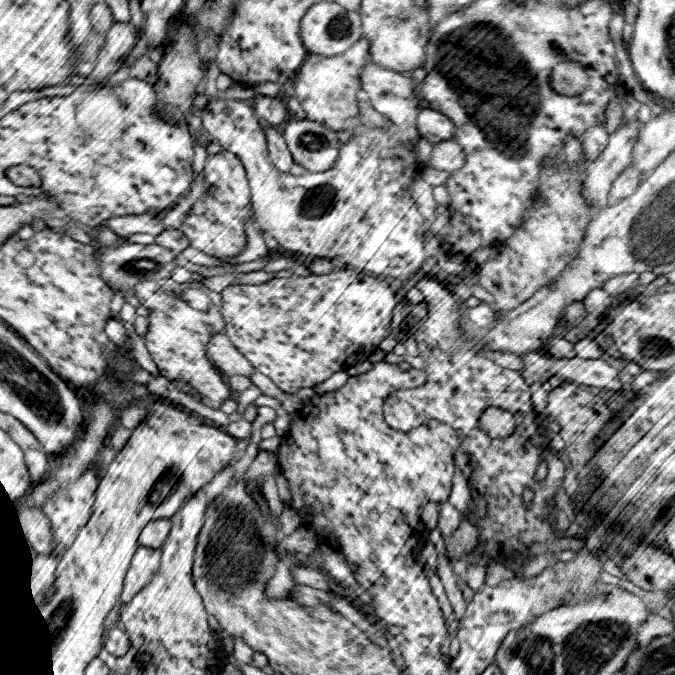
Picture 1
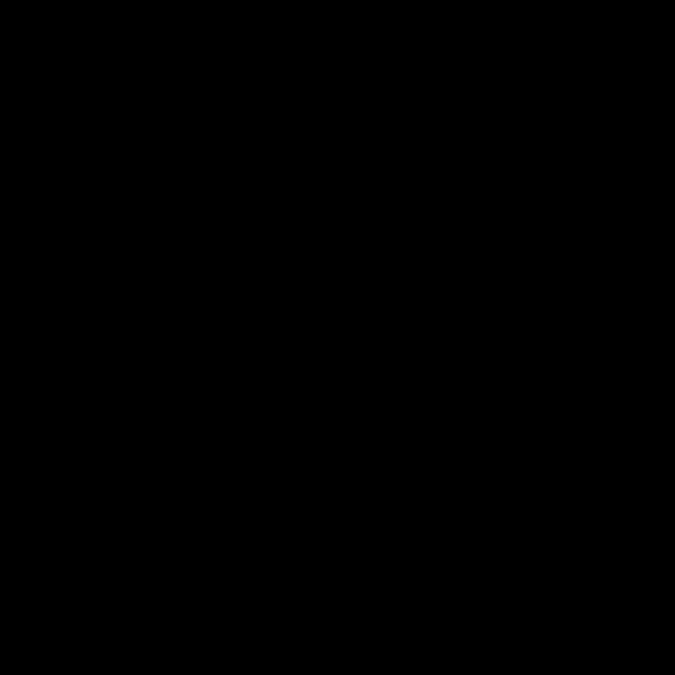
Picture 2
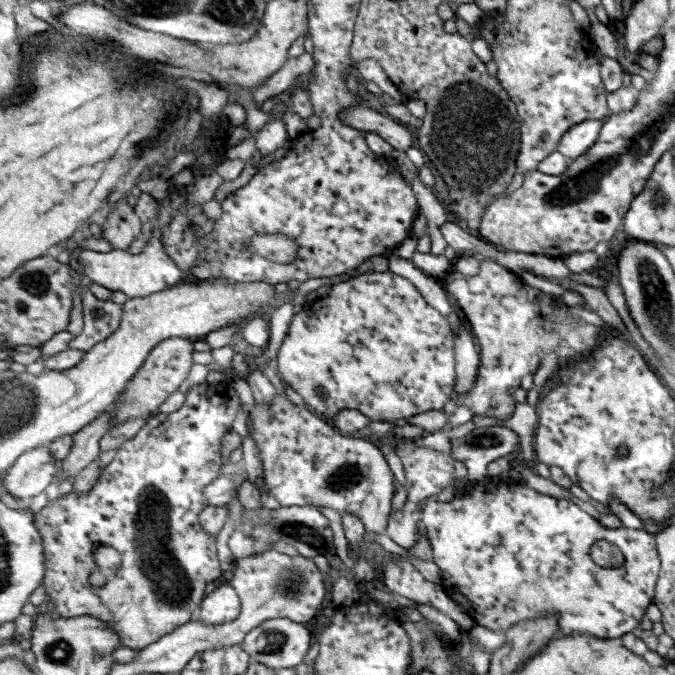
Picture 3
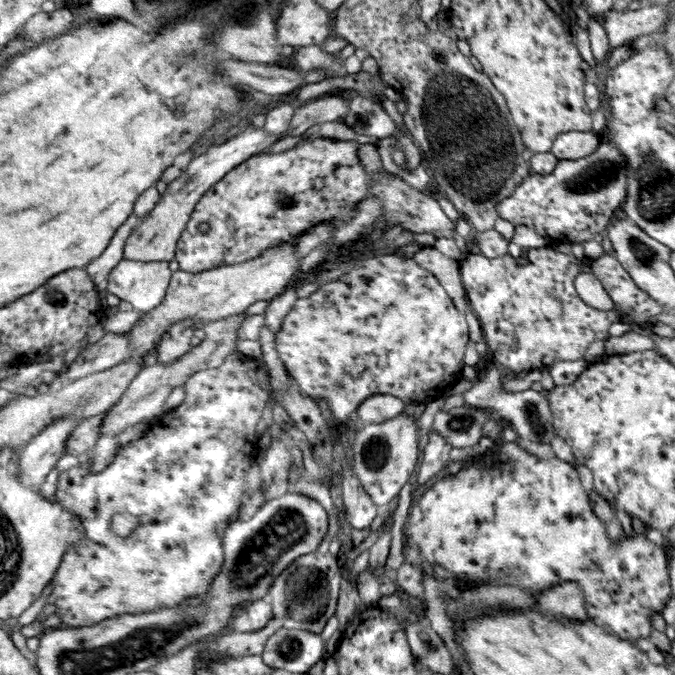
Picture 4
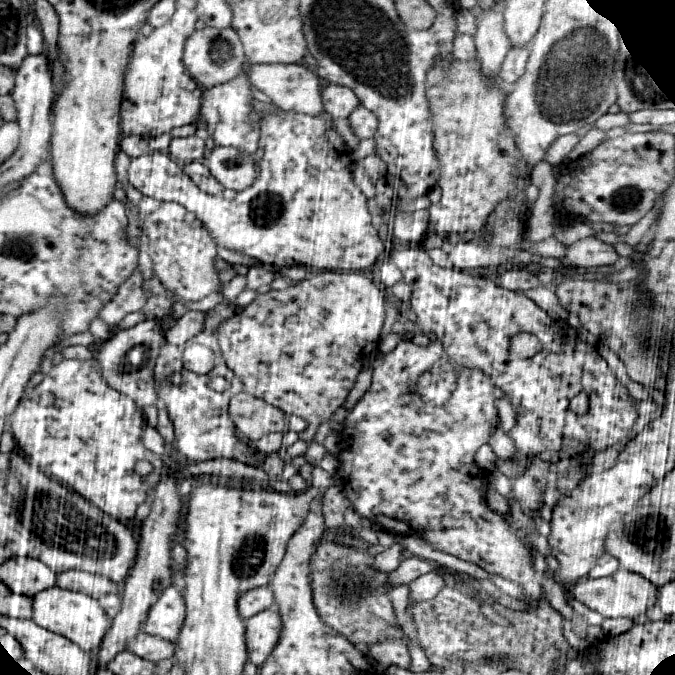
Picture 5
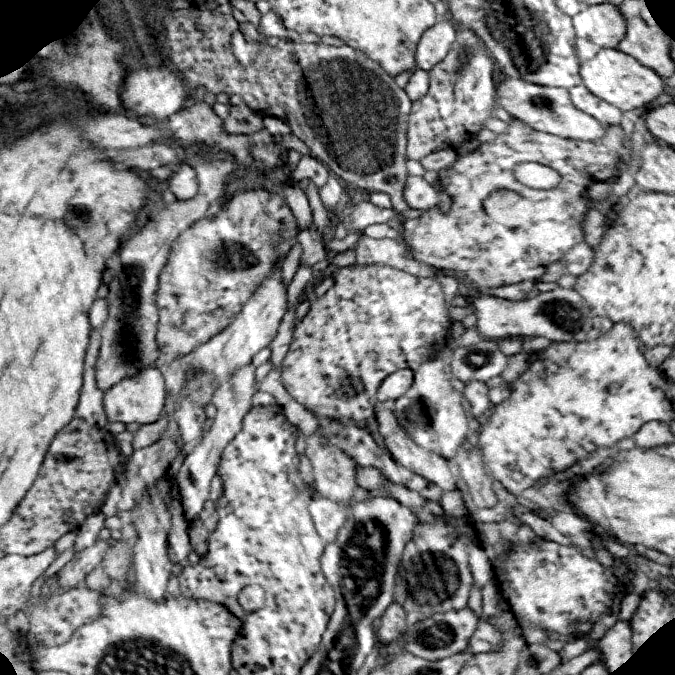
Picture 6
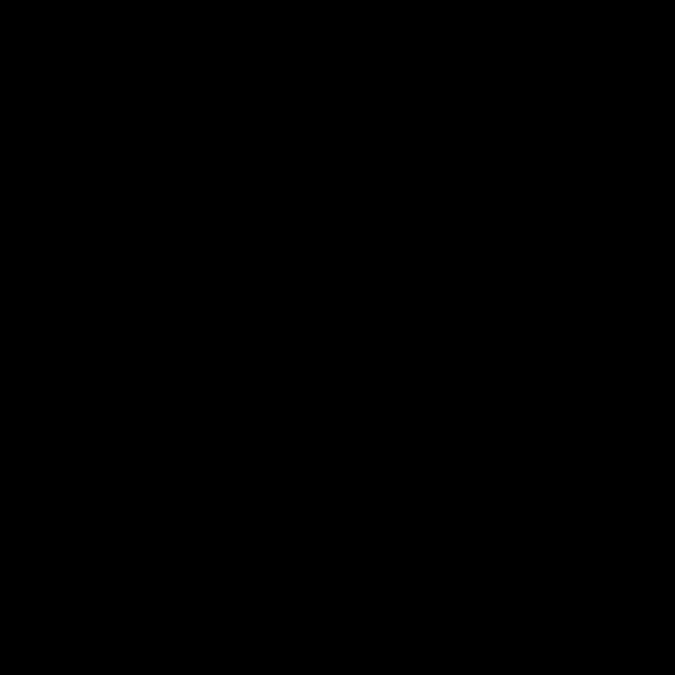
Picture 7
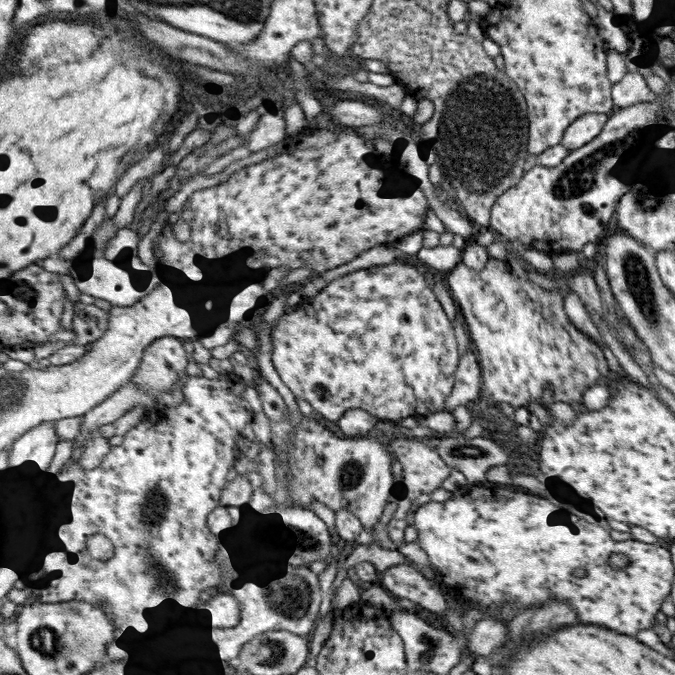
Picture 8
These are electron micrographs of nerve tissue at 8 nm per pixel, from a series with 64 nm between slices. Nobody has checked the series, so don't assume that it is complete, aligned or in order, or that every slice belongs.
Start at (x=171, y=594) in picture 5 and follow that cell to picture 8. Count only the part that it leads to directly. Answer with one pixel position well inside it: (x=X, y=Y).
(x=651, y=208)

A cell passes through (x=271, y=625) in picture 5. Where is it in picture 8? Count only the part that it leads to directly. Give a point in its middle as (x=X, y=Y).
(x=585, y=131)

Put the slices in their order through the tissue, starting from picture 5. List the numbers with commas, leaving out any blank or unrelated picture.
5, 1, 3, 8, 4, 6

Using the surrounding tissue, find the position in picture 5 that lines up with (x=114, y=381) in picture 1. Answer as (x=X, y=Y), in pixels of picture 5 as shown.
(x=156, y=494)

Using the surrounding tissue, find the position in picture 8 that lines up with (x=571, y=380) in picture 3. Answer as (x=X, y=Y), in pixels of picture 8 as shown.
(x=577, y=408)

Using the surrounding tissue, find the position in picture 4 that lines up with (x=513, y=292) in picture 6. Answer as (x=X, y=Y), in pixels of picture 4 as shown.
(x=513, y=374)

